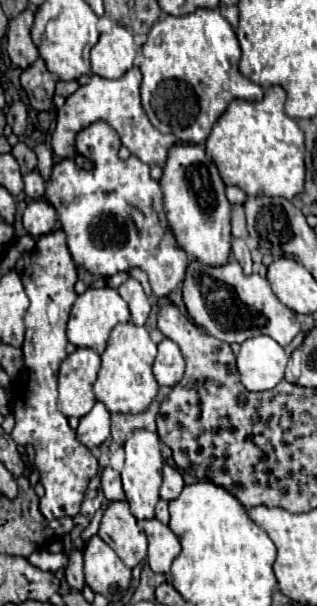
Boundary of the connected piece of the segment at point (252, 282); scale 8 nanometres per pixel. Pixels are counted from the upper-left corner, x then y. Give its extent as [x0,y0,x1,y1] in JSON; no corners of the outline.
[181,258,301,346]

